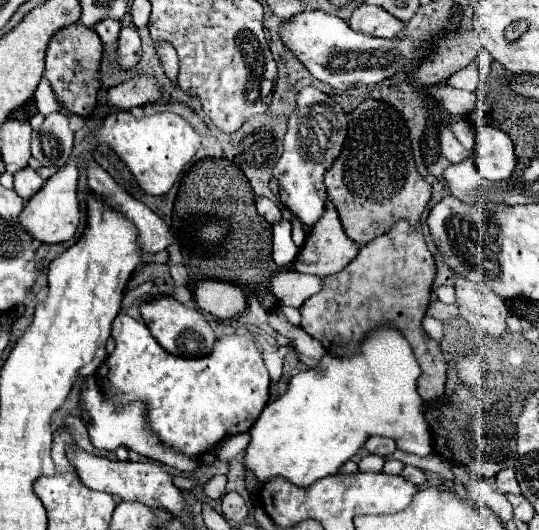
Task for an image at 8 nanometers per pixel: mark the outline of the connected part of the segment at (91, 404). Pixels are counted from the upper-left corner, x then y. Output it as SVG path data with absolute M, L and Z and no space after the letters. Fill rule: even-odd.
M89 378L83 388L81 388L81 402L85 406L85 412L89 414L89 436L95 448L103 448L103 450L115 450L117 446L125 446L131 448L147 458L159 460L163 464L169 464L177 470L193 470L199 460L185 460L185 456L177 456L177 452L169 452L169 448L161 448L161 444L153 444L153 440L149 440L149 436L145 436L145 412L141 412L141 404L133 404L133 408L125 408L125 412L113 412L113 404L109 404L109 400L105 400L105 396L101 396L101 390L95 384L95 378Z

